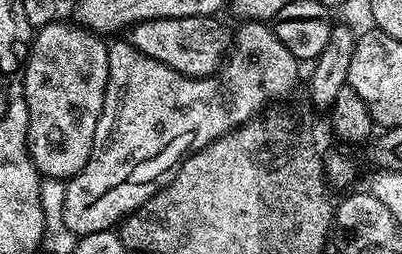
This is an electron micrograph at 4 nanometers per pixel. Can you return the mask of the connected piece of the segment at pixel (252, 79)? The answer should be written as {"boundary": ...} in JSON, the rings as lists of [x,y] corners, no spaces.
{"boundary":[[[242,21],[239,26],[238,34],[235,37],[233,34],[232,48],[224,64],[209,77],[186,77],[177,73],[156,59],[148,59],[148,55],[136,51],[136,47],[126,39],[109,46],[108,84],[102,114],[96,123],[92,155],[82,170],[66,181],[64,223],[68,223],[78,238],[114,229],[127,213],[139,209],[153,193],[158,192],[159,182],[177,169],[195,146],[211,145],[218,137],[257,118],[269,101],[278,101],[293,91],[298,81],[300,62],[288,47],[284,47],[284,43],[280,43],[273,28],[261,21]]]}

